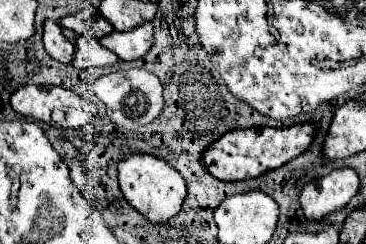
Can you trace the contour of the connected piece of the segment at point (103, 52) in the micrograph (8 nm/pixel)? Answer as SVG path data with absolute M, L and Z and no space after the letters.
M78 36L76 38L76 54L72 60L72 66L76 68L102 68L112 66L118 62L118 56L106 50L96 38L92 36Z

